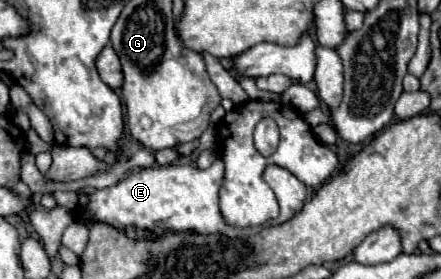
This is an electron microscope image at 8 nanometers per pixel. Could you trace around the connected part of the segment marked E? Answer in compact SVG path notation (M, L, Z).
M217 158L209 168L201 170L193 164L153 166L129 172L115 186L95 190L91 198L91 212L99 222L107 222L119 230L125 226L143 230L173 230L173 232L199 232L199 234L229 234L235 236L237 228L223 220L219 208L219 188L223 186L223 160Z

